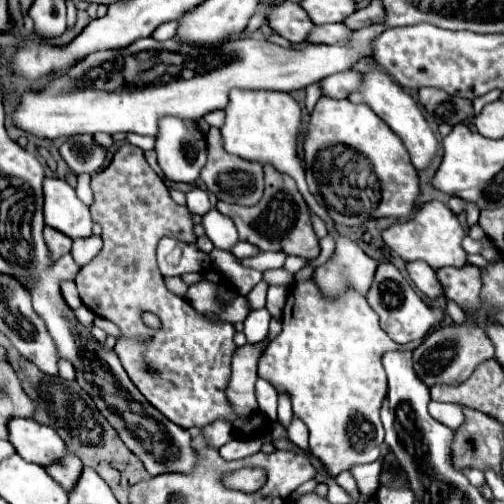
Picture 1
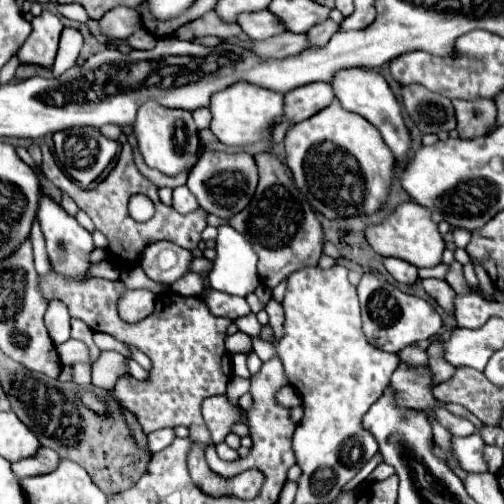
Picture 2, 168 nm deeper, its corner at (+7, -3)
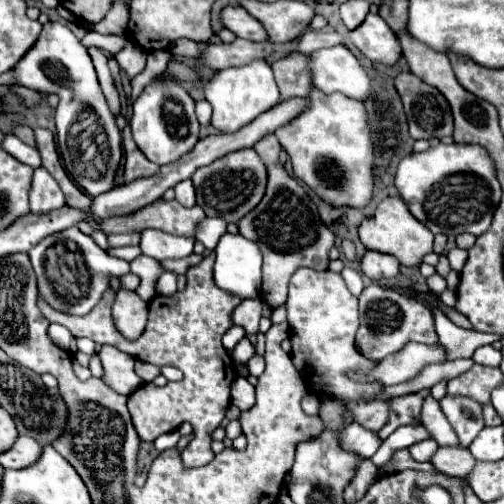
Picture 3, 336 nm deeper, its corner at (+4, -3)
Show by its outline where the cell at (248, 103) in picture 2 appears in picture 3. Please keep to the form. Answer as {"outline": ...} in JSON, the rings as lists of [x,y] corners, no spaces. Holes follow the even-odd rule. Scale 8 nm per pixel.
{"outline":[[[248,63],[244,67],[228,67],[218,71],[204,89],[206,101],[212,105],[212,127],[220,133],[236,133],[252,119],[280,103],[280,91],[268,63]]]}

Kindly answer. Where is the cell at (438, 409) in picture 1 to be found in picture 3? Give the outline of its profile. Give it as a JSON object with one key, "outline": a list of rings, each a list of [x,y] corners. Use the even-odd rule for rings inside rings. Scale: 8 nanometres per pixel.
{"outline":[[[446,395],[444,399],[440,399],[440,407],[454,431],[458,433],[462,447],[468,447],[474,441],[474,437],[484,429],[480,403],[468,397]]]}

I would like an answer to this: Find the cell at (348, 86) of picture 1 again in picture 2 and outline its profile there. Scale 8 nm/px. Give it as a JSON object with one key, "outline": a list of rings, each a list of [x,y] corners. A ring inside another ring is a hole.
{"outline":[[[309,83],[305,87],[297,87],[285,93],[285,115],[281,117],[281,123],[305,121],[325,109],[333,99],[335,95],[329,83]]]}

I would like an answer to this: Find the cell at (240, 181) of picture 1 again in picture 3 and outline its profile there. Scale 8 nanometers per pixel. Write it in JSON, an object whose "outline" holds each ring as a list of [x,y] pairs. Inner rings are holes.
{"outline":[[[254,149],[234,151],[232,155],[224,155],[224,159],[216,159],[216,163],[210,163],[208,167],[200,167],[200,171],[192,175],[192,183],[196,187],[198,205],[204,207],[206,217],[220,217],[226,223],[238,223],[244,213],[260,203],[266,187],[266,167]]]}

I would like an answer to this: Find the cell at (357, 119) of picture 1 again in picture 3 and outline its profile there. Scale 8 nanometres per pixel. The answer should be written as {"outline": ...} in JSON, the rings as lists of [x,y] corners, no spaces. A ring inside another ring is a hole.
{"outline":[[[312,89],[308,97],[312,99],[308,111],[304,111],[304,115],[296,119],[296,123],[288,123],[288,127],[284,129],[280,127],[280,131],[276,131],[280,145],[286,149],[286,153],[292,159],[294,175],[332,207],[366,207],[372,201],[372,191],[374,191],[374,143],[364,105],[340,93],[324,95],[318,89]]]}

